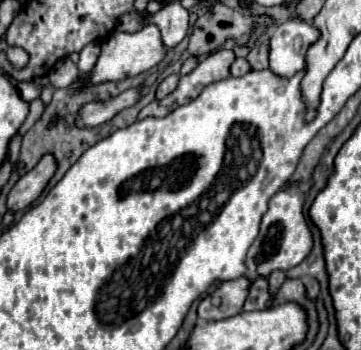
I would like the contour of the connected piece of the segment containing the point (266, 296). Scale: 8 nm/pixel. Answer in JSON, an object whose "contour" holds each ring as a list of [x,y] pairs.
{"contour":[[[256,279],[250,287],[250,295],[244,303],[244,311],[260,311],[272,301],[272,293],[268,287],[268,279]]]}

